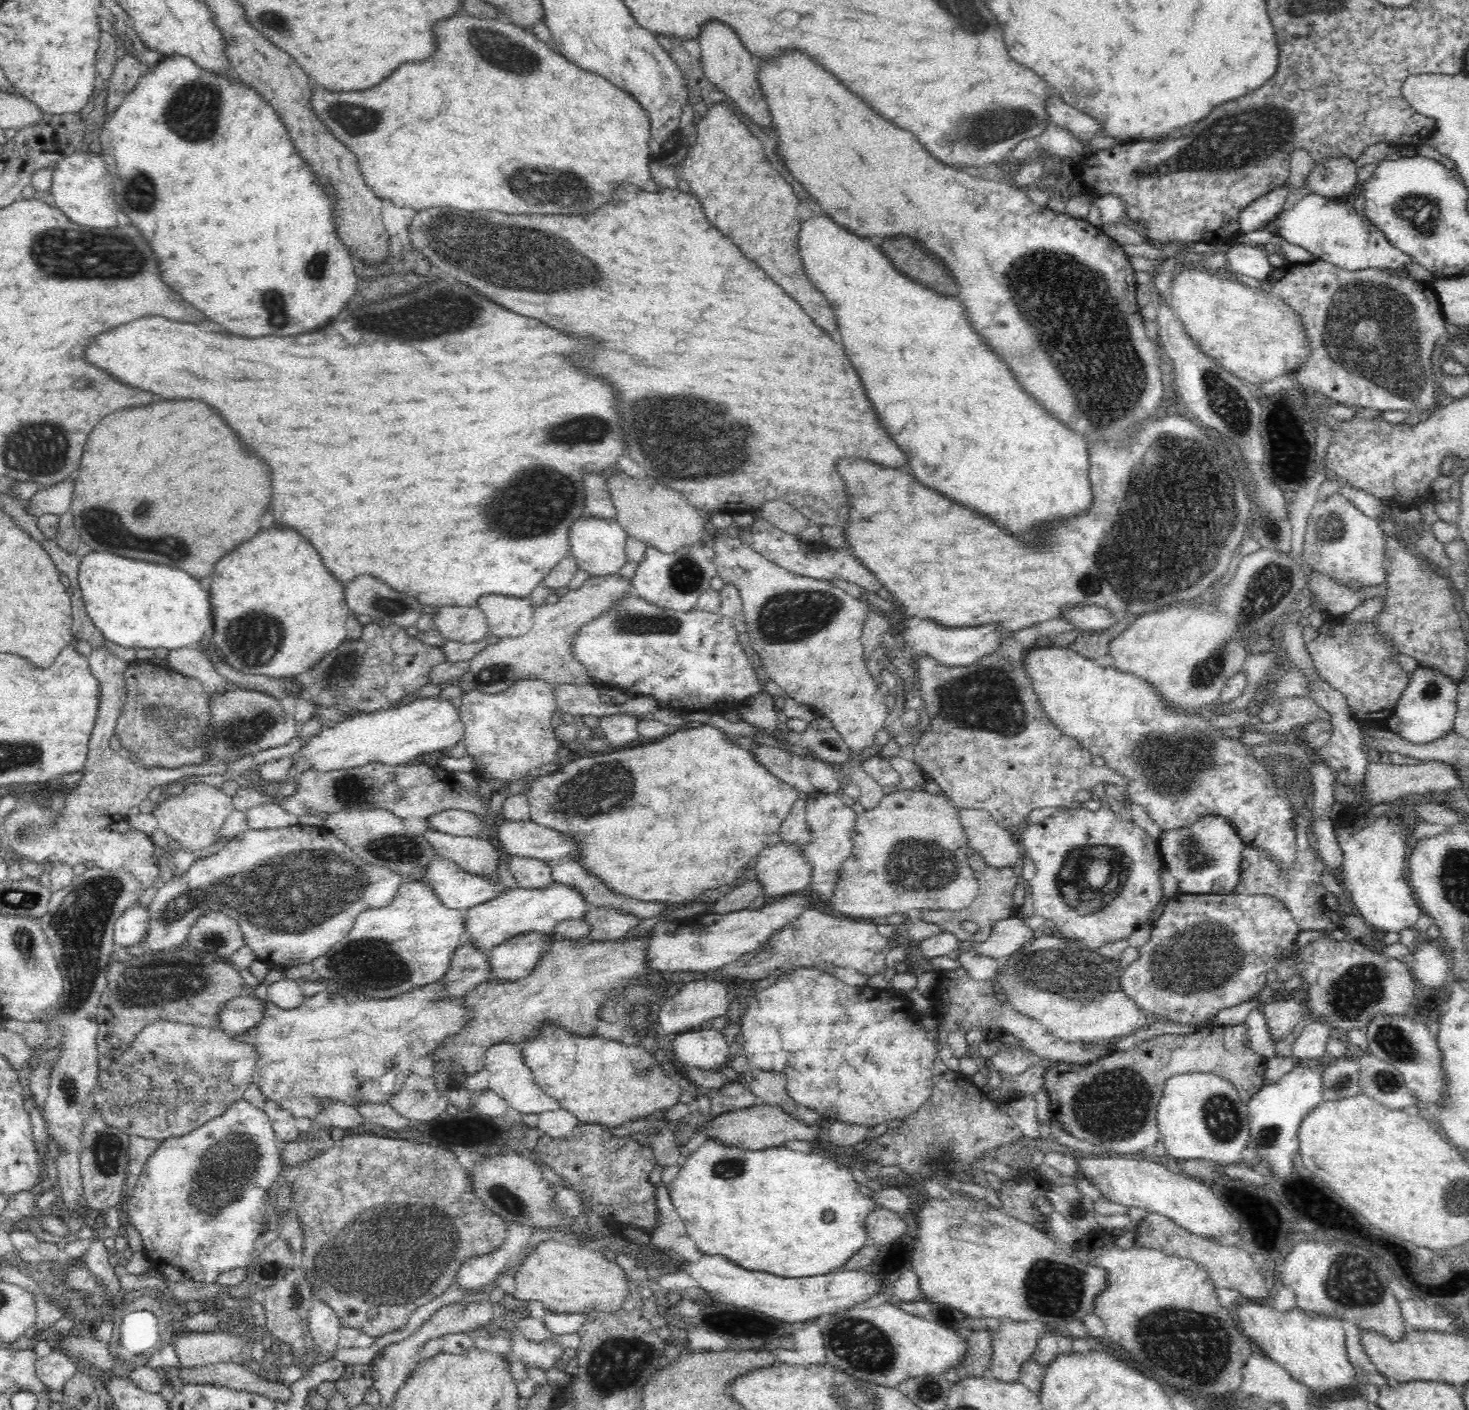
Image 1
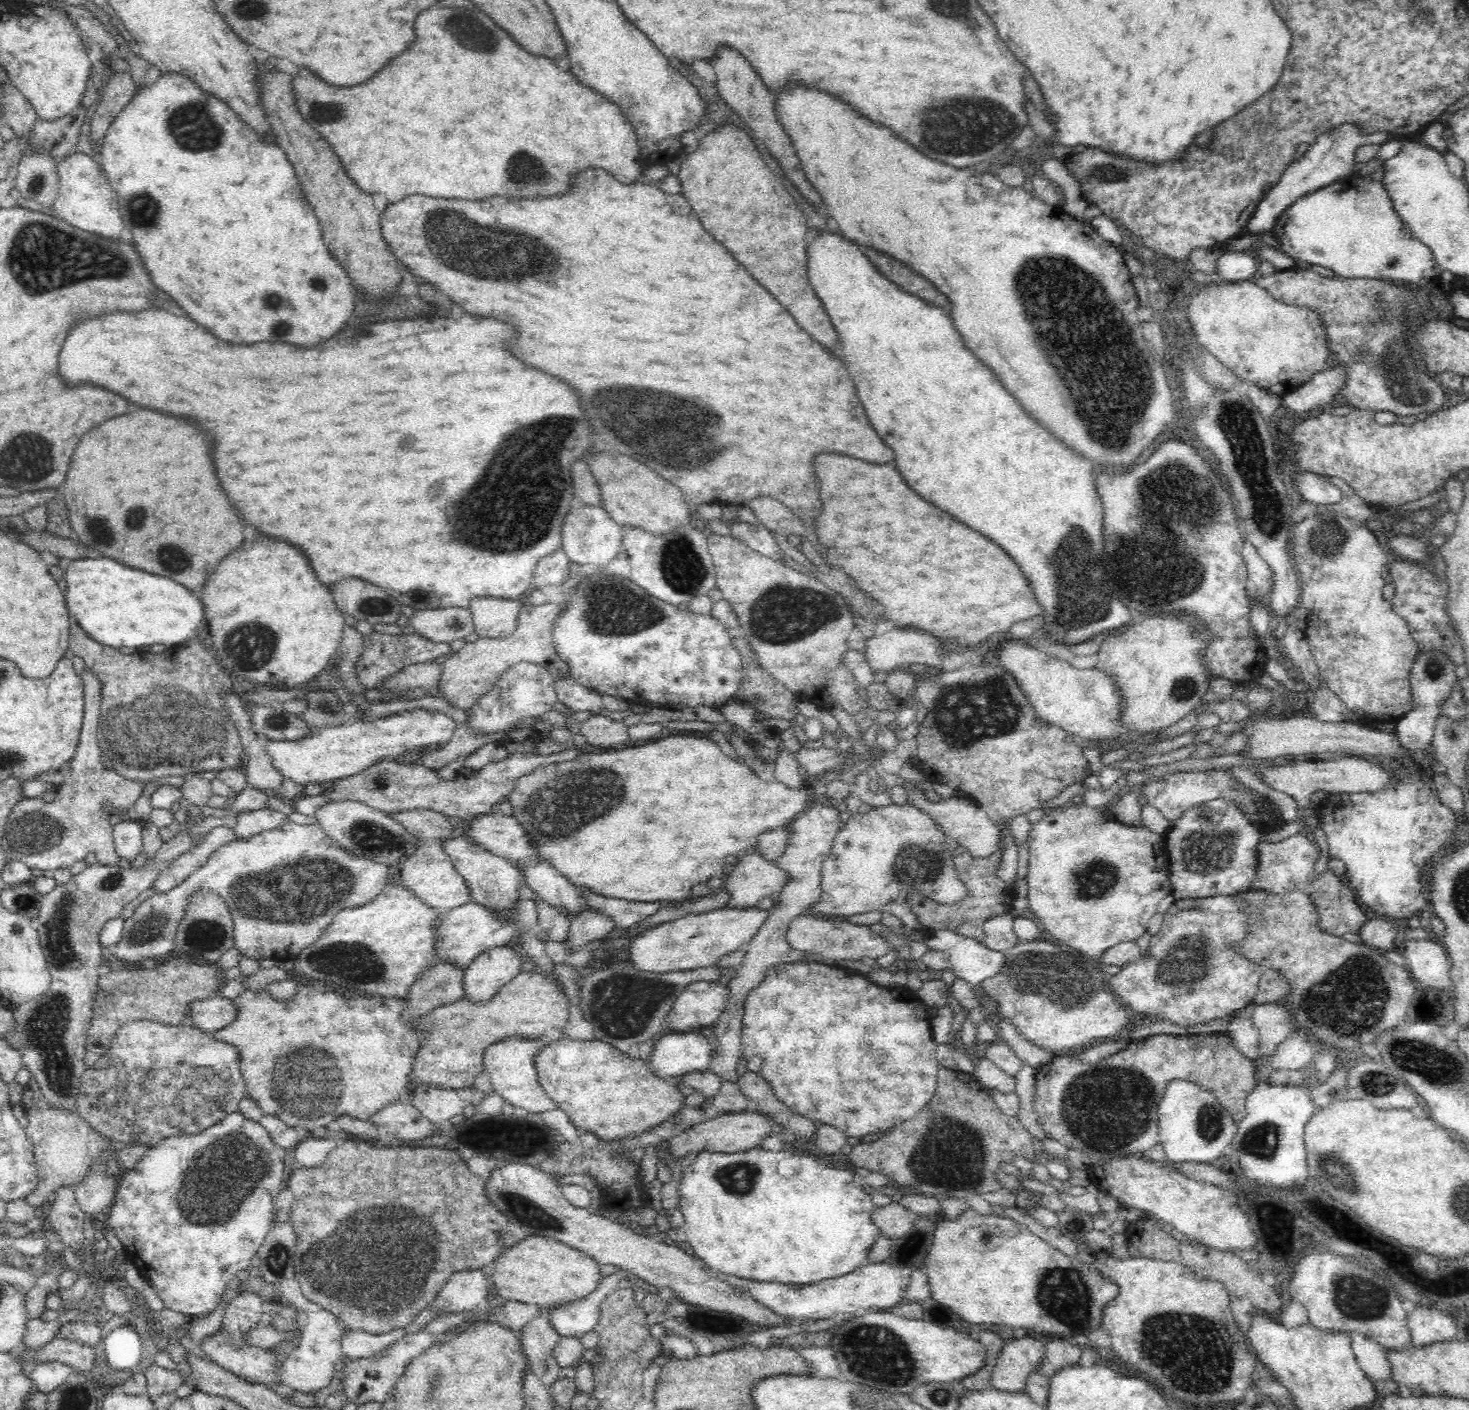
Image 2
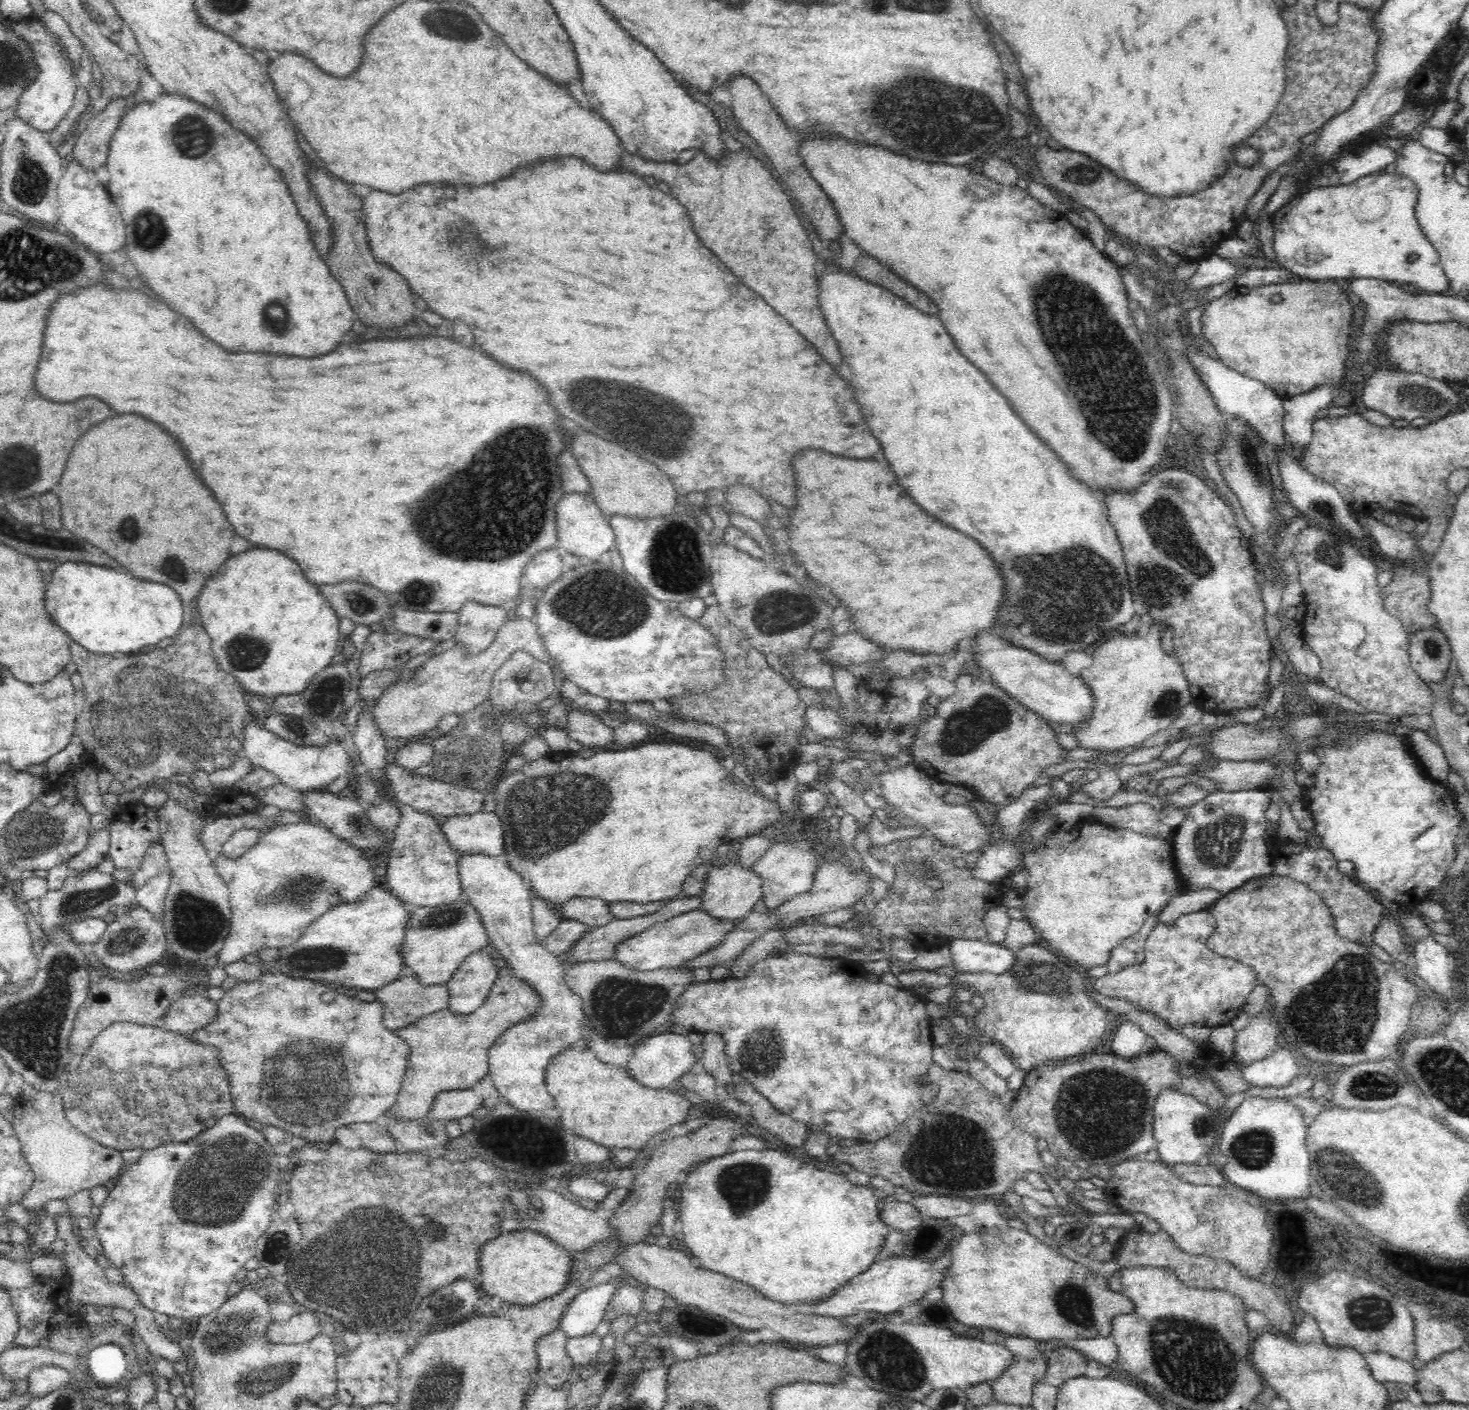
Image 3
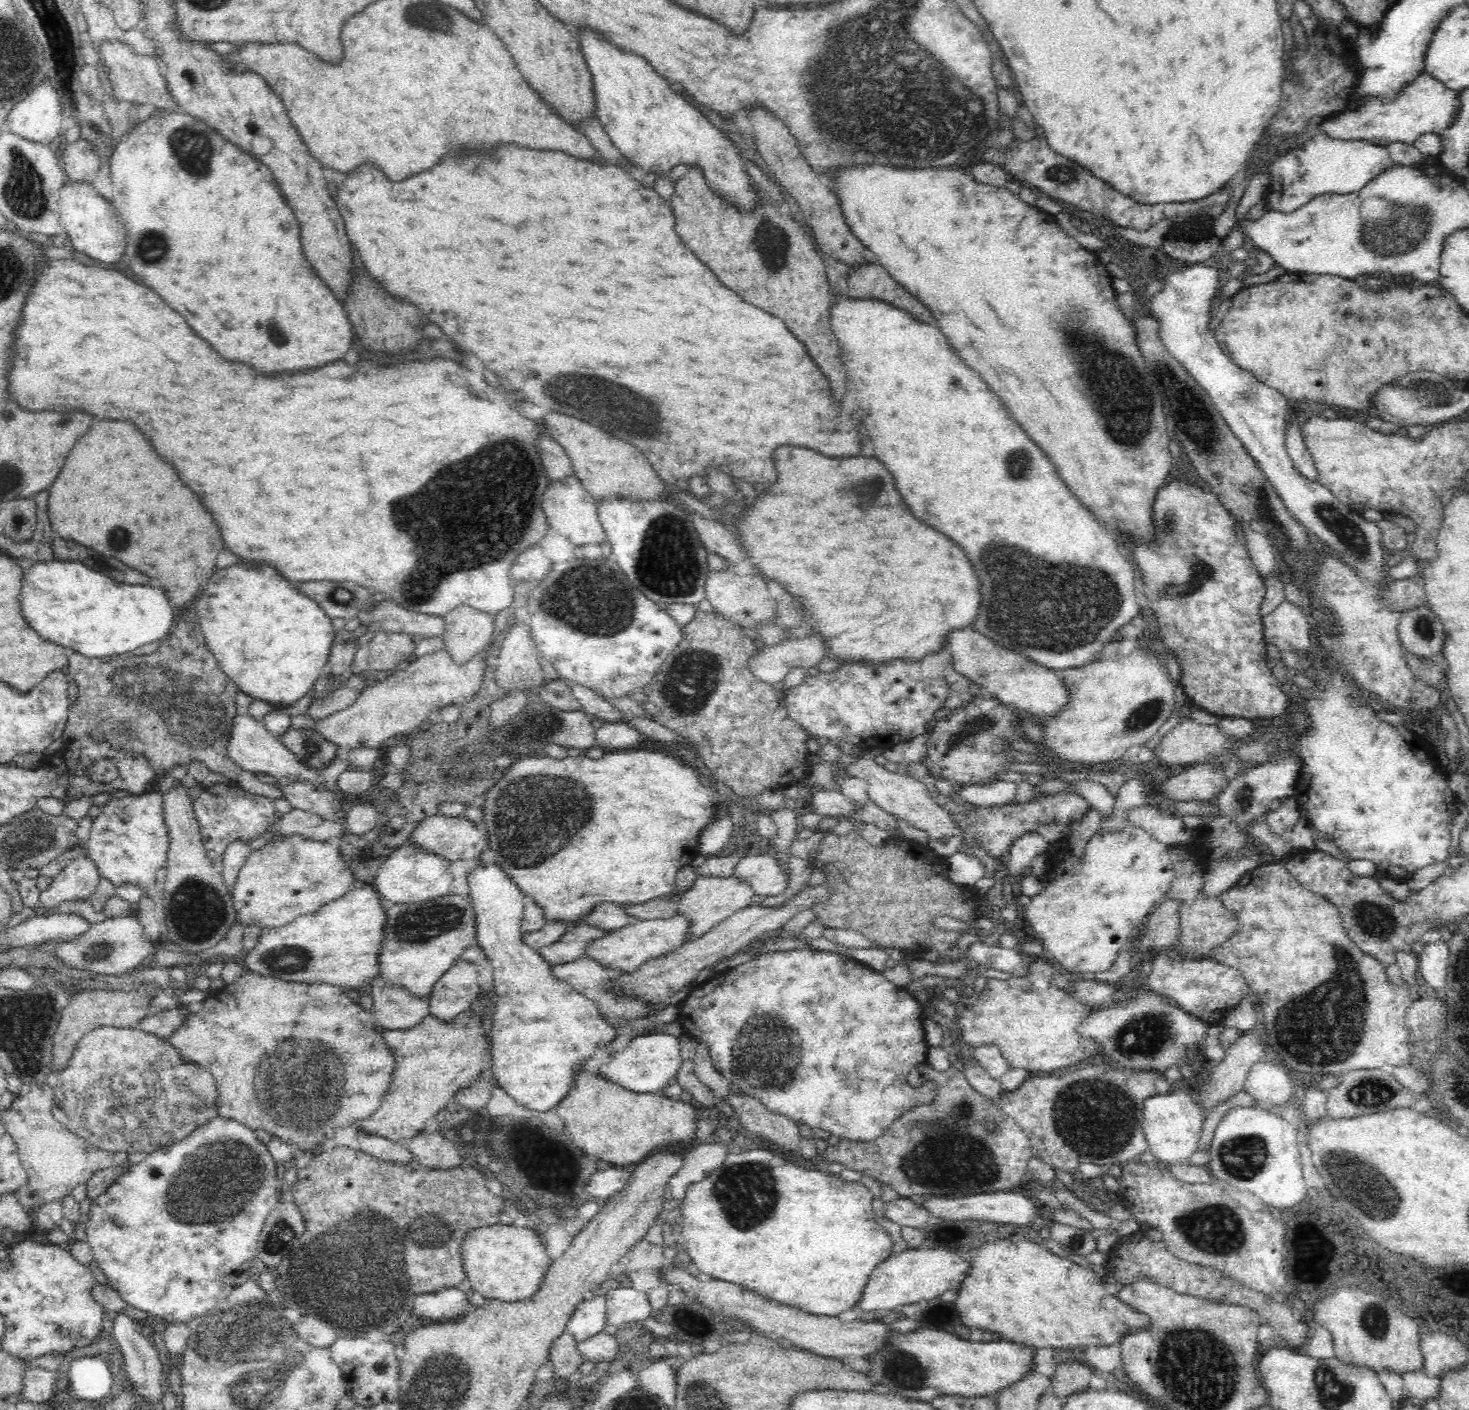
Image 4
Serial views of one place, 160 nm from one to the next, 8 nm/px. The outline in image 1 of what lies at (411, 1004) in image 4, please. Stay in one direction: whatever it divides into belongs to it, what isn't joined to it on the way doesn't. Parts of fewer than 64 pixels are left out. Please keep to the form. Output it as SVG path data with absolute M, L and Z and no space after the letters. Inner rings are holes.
M462 939L450 962L450 970L442 976L447 998L454 1000L466 997L478 984L490 980L490 972L488 954L480 951L474 941Z

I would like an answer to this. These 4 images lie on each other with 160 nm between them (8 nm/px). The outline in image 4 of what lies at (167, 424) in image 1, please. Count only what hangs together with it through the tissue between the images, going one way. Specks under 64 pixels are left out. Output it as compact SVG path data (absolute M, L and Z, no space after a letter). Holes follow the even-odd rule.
M102 420L94 424L74 446L66 464L50 488L48 514L54 530L62 538L76 540L100 554L114 556L138 572L152 576L162 588L170 592L176 608L176 616L182 614L186 602L193 604L196 592L214 574L216 556L224 550L222 534L212 514L202 506L198 496L178 478L172 464L162 460L150 440L134 426L124 420Z

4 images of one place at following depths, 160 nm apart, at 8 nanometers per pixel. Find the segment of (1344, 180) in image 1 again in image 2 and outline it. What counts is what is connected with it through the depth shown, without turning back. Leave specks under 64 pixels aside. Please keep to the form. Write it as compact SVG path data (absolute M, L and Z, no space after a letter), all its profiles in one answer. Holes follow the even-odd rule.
M1351 122L1340 124L1338 128L1334 128L1326 134L1322 134L1322 136L1318 136L1316 142L1308 149L1308 152L1302 158L1298 158L1298 160L1294 160L1288 165L1278 184L1270 188L1264 195L1264 198L1254 209L1246 230L1251 234L1272 231L1282 212L1286 208L1290 208L1299 198L1315 190L1320 190L1320 188L1324 188L1325 186L1330 186L1334 182L1339 182L1339 180L1346 178L1346 176L1353 176L1354 165L1356 163L1356 157L1354 156L1358 148L1364 145L1382 145L1386 141L1392 140L1393 137L1392 134L1384 130L1378 130L1378 132L1372 132L1372 134L1362 132L1357 124L1352 124Z

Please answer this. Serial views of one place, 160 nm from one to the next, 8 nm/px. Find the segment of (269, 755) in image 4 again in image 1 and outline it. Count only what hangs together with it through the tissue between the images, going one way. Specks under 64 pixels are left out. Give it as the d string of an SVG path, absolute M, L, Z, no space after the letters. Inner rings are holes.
M439 696L416 698L408 705L362 713L338 722L334 728L323 728L292 756L292 766L300 772L310 767L328 772L364 766L369 762L392 766L410 764L419 754L443 752L445 748L456 746L463 740L464 730L459 708L452 701Z

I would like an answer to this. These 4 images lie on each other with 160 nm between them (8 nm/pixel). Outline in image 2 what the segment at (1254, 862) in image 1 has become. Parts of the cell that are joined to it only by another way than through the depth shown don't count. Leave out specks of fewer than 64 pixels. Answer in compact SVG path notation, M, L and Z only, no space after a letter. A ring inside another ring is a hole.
M1292 833L1276 842L1261 840L1257 848L1258 872L1249 891L1266 891L1274 894L1302 891L1313 899L1318 919L1320 919L1319 927L1324 932L1338 937L1346 933L1358 933L1360 927L1364 926L1364 922L1368 922L1368 919L1372 917L1358 901L1355 891L1350 889L1350 886L1346 886L1346 882L1342 882L1342 878L1332 873L1330 868L1327 867L1322 875L1316 875L1314 865L1320 858L1320 854L1316 851L1311 835Z

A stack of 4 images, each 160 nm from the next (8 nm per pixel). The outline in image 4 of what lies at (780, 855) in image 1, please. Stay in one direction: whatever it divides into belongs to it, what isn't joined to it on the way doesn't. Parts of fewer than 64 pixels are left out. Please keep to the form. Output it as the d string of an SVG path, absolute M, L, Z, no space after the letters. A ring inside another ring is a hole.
M699 876L692 888L684 893L677 894L677 899L679 901L679 914L688 918L691 923L688 940L702 937L738 910L756 903L756 895L749 883L741 882L740 878L735 878L735 876L727 878Z

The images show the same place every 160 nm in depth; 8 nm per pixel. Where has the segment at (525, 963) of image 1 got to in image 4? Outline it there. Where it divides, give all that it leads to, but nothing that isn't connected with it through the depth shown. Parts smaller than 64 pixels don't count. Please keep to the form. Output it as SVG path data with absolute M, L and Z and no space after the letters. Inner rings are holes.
M460 957L434 986L429 1014L450 1022L472 1007L482 994L478 967Z

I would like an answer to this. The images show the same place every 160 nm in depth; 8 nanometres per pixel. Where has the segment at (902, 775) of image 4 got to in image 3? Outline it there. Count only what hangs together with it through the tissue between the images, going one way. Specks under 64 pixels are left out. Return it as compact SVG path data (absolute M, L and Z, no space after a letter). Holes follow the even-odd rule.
M911 762L905 765L901 764L901 766L895 767L888 772L882 772L882 774L878 776L880 789L877 792L900 814L907 816L910 820L913 820L916 825L924 828L927 833L934 835L937 843L956 847L966 853L975 852L983 847L987 848L988 839L990 839L991 835L988 835L988 829L986 829L986 826L978 819L976 810L969 805L947 804L942 801L942 797L937 796L930 790L931 783L932 779L914 762Z

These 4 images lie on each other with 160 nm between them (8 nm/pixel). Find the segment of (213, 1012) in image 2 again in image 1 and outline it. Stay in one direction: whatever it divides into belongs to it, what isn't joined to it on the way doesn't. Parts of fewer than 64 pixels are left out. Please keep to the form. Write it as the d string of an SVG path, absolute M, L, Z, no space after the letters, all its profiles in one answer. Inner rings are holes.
M248 994L238 996L228 1002L220 1011L218 1027L226 1034L237 1036L258 1026L258 1022L262 1022L266 1010L267 1004L260 998Z

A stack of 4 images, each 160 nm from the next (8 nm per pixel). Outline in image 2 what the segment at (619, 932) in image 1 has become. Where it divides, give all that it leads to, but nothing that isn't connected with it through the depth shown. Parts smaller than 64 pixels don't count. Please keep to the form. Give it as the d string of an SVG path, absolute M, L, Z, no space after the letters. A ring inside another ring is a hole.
M586 908L571 917L569 934L563 943L571 945L574 952L592 940L604 940L617 928L612 918L598 909Z

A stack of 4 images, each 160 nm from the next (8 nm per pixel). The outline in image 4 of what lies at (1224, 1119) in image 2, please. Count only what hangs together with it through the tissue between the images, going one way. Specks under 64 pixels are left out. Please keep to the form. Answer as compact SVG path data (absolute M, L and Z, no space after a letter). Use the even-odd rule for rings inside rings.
M1184 1085L1183 1089L1172 1090L1170 1094L1154 1095L1144 1102L1142 1129L1150 1152L1161 1165L1182 1163L1190 1156L1194 1157L1200 1144L1203 1122L1204 1115L1194 1096L1194 1086L1185 1088Z

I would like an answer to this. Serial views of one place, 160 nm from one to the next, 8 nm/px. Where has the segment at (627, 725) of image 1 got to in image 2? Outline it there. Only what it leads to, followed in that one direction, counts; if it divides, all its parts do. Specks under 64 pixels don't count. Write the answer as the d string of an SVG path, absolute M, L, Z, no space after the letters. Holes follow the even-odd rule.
M593 715L575 728L584 735L585 741L602 748L613 747L628 740L628 728L623 721L606 716Z

